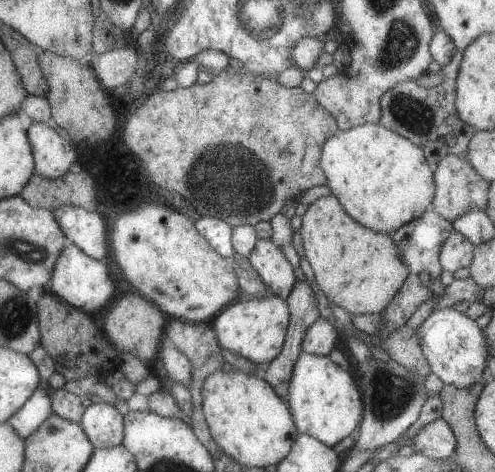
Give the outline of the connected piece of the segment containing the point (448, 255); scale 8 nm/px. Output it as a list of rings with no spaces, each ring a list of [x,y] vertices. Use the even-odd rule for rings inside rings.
[[[456,229],[444,241],[439,261],[443,270],[456,272],[460,268],[468,268],[473,261],[475,246]]]

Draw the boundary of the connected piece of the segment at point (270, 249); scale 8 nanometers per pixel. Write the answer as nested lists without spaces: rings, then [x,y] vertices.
[[[259,239],[248,258],[272,294],[287,301],[297,278],[283,250],[272,239]]]

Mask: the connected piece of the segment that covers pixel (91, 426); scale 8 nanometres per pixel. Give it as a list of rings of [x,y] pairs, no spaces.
[[[92,403],[84,409],[80,423],[94,449],[112,448],[123,444],[123,415],[114,404]]]

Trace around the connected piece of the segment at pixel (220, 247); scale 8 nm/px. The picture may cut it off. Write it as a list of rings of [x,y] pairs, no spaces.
[[[201,217],[194,222],[198,232],[210,243],[210,246],[223,256],[231,259],[235,253],[233,245],[233,226],[225,220],[214,217]]]

